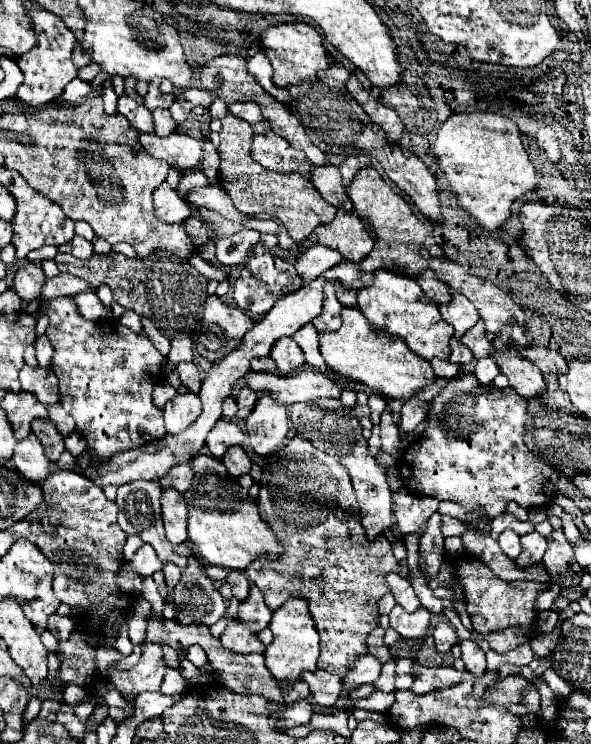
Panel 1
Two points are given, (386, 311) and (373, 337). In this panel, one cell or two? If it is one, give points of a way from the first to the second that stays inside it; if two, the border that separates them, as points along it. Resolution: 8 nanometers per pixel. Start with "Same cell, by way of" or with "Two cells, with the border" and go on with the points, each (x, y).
Two cells, with the border (358, 308), (363, 313), (363, 316), (366, 316), (371, 321), (372, 325), (382, 328), (385, 332), (392, 335), (400, 336), (403, 341)

